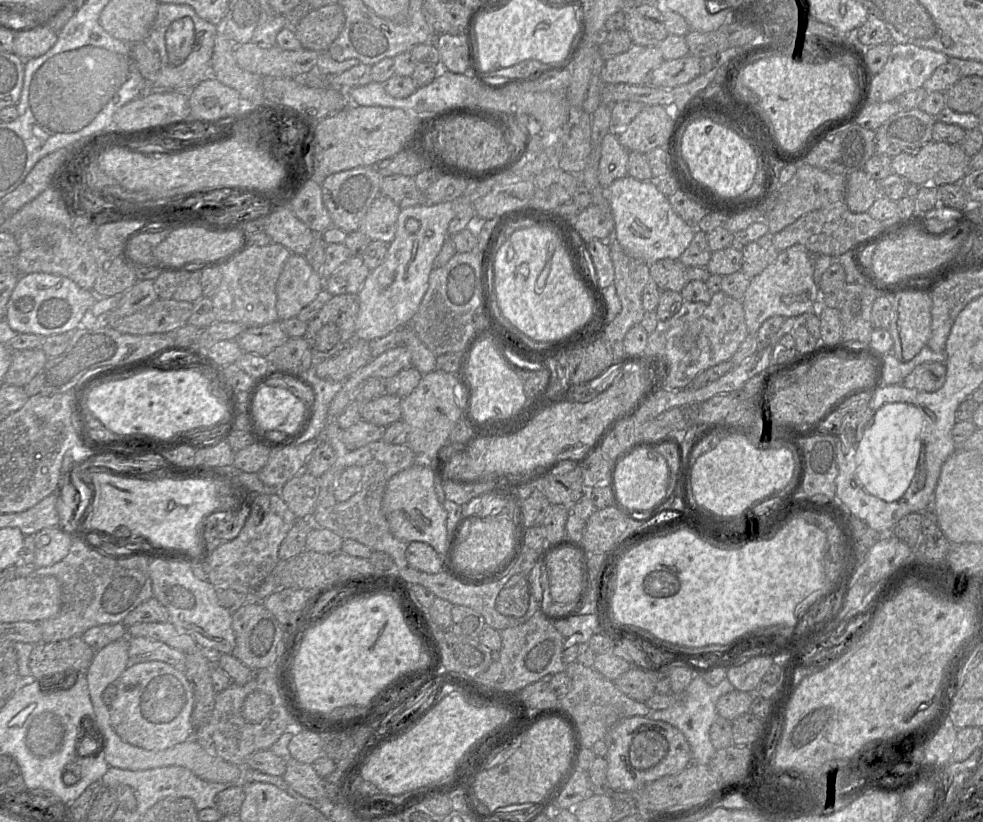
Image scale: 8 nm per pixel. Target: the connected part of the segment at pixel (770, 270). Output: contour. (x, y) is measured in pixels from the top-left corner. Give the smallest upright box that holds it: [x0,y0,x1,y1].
[742,244,821,335]

